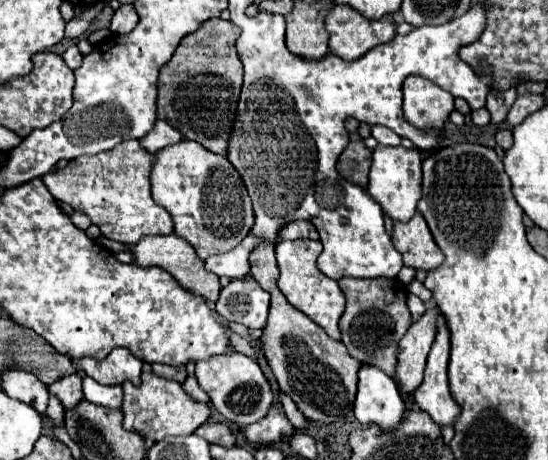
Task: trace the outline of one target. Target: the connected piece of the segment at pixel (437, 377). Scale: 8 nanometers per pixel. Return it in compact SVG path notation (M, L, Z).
M438 312L438 326L436 326L436 340L432 344L432 350L428 354L428 364L426 364L426 372L424 372L424 382L416 388L414 392L414 402L420 410L428 412L432 416L432 420L438 426L450 426L454 424L454 418L460 414L458 404L454 402L454 398L450 396L448 390L448 356L450 356L450 330L446 324L446 318L442 316L442 312Z

